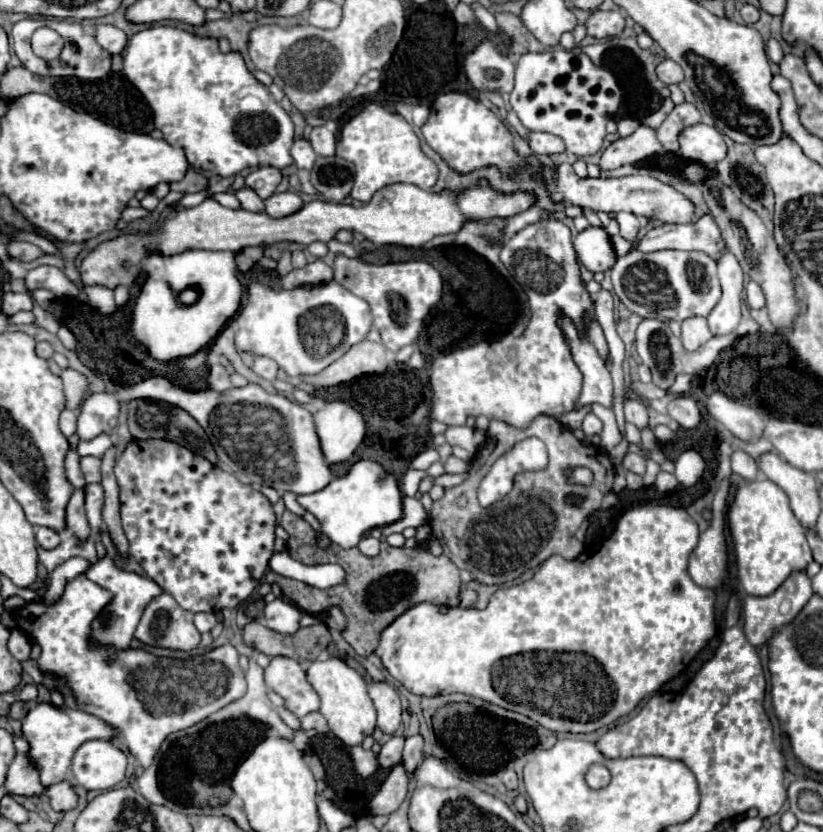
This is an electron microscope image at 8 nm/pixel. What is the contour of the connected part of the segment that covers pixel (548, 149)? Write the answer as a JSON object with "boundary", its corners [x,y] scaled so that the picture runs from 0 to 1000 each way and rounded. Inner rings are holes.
{"boundary":[[[645,160],[643,174],[645,174],[648,184],[652,184],[652,186],[672,186],[672,184],[687,181],[687,169],[670,160]]]}

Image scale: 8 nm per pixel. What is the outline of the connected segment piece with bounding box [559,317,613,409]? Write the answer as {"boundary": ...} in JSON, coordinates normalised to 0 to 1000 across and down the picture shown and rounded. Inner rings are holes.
{"boundary":[[[682,381],[682,395],[694,415],[696,431],[708,448],[708,472],[701,482],[701,492],[716,484],[728,484],[733,489],[745,489],[745,458],[735,434],[725,427],[723,417],[713,405],[706,405],[699,391]]]}

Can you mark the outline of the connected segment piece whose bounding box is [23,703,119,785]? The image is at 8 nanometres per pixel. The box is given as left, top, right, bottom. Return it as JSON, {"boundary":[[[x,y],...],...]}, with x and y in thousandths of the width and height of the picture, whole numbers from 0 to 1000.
{"boundary":[[[45,845],[33,862],[28,864],[28,883],[35,891],[35,907],[43,917],[43,922],[50,929],[50,941],[52,944],[64,944],[72,941],[81,934],[86,912],[91,903],[111,888],[142,888],[145,879],[128,869],[125,864],[103,857],[98,852],[84,852],[84,850],[69,850],[64,845]]]}

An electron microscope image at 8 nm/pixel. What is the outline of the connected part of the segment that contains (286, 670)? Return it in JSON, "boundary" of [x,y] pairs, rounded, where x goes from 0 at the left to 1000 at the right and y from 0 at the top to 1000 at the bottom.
{"boundary":[[[332,790],[322,804],[322,821],[344,838],[346,852],[361,862],[371,862],[388,852],[388,838],[371,816],[368,802],[351,790]]]}

